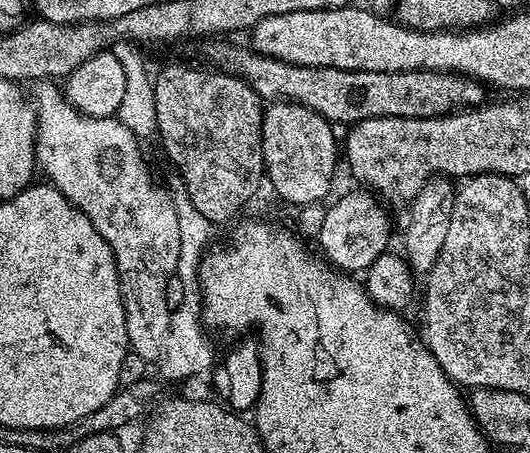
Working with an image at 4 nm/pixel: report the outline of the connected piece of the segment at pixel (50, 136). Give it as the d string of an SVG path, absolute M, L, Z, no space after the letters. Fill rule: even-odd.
M39 81L34 87L36 168L93 221L93 229L113 249L130 350L142 359L158 361L169 337L172 313L165 301L165 285L169 276L180 270L179 254L185 239L172 192L155 184L139 148L141 139L122 121L80 114L64 98L58 82Z

